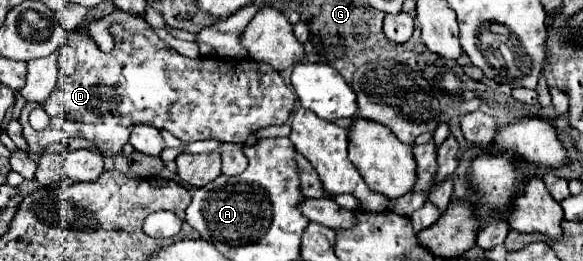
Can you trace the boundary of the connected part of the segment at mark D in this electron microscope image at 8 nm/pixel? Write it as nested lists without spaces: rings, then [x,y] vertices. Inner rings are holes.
[[[120,23],[110,27],[110,33],[114,35],[114,49],[104,53],[98,49],[98,45],[88,39],[80,37],[78,33],[68,35],[66,45],[62,47],[62,55],[58,57],[60,75],[54,91],[44,101],[44,111],[50,117],[50,125],[42,131],[34,131],[28,123],[30,111],[36,107],[36,103],[26,103],[20,115],[20,123],[24,129],[24,139],[28,143],[28,155],[34,163],[40,165],[40,155],[46,147],[54,143],[64,143],[66,139],[72,139],[76,135],[92,141],[104,155],[118,155],[122,153],[122,147],[128,143],[132,125],[146,123],[156,129],[166,129],[174,137],[178,137],[182,143],[190,141],[202,141],[202,139],[216,139],[220,143],[232,143],[232,145],[244,145],[246,139],[268,125],[284,125],[294,111],[294,93],[284,83],[278,71],[264,63],[254,63],[248,59],[216,59],[216,57],[198,57],[188,59],[174,49],[170,49],[152,29],[144,33],[132,33],[126,31]],[[182,75],[184,83],[178,87],[176,77]]]

